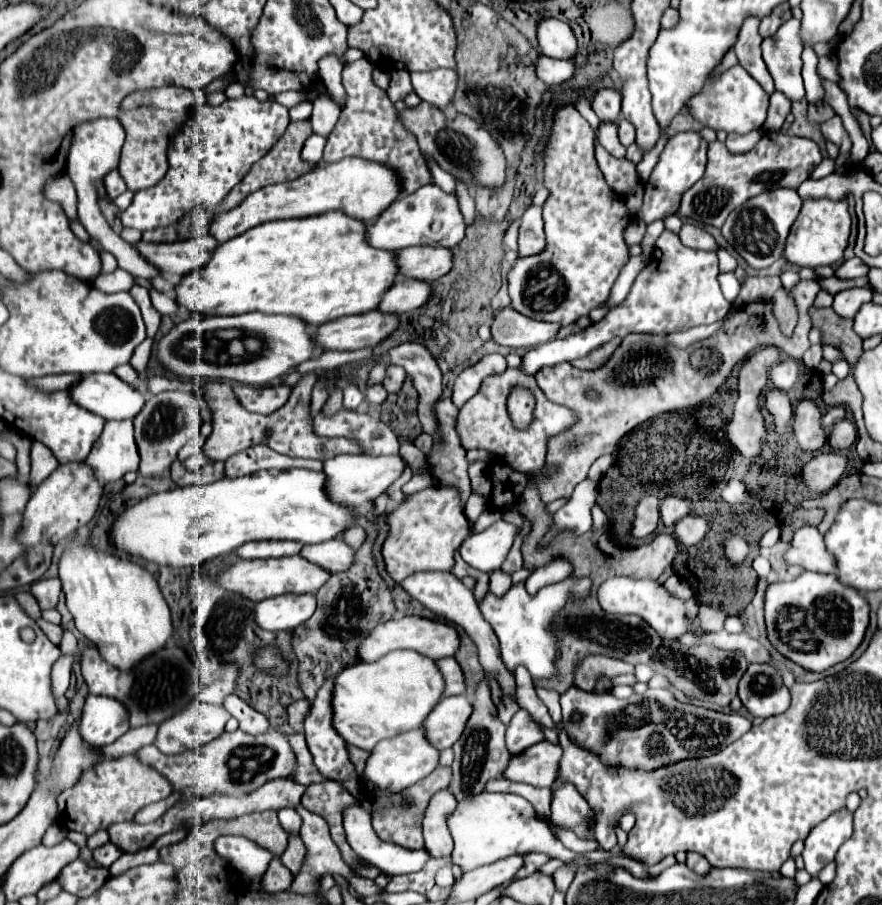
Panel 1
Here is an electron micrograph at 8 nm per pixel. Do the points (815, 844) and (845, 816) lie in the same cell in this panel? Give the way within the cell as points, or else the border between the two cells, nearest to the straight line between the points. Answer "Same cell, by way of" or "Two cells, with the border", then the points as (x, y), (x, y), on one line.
Same cell, by way of (831, 829)

